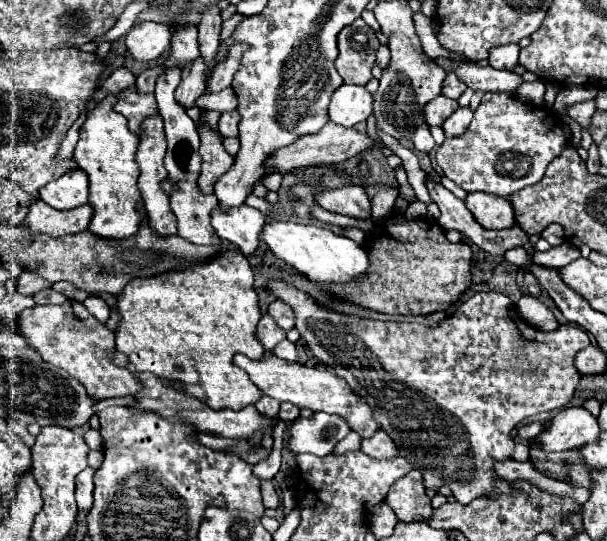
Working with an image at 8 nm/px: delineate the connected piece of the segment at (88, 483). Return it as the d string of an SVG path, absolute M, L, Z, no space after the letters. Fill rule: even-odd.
M86 468L84 472L80 472L80 476L76 476L76 502L80 510L92 508L92 490L94 490L92 476L94 476L92 468Z

